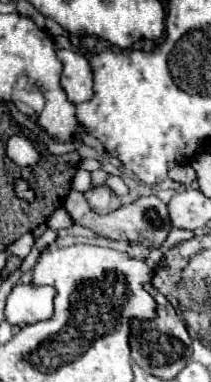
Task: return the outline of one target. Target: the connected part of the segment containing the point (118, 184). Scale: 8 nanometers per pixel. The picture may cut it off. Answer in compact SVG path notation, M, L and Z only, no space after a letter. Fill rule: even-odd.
M109 175L107 180L109 188L118 196L124 197L128 194L128 188L122 179L118 176Z

